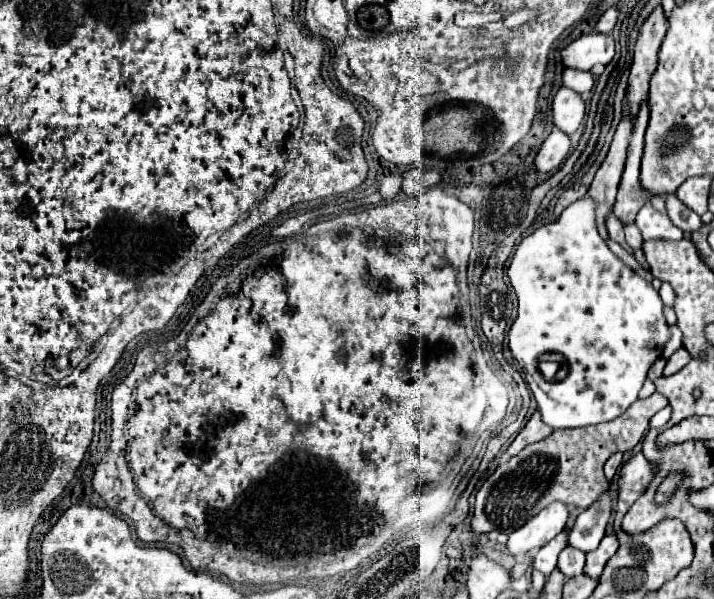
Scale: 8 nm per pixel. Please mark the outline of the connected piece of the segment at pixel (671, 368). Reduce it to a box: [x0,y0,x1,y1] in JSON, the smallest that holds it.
[664,348,692,376]

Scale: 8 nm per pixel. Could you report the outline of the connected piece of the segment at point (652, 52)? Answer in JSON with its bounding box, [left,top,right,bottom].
[628,6,666,124]

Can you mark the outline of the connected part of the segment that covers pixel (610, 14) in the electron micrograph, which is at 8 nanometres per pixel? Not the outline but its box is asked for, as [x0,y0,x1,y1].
[596,8,618,34]

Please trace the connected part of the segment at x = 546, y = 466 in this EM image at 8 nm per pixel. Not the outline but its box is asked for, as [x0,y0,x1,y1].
[472,392,668,532]

